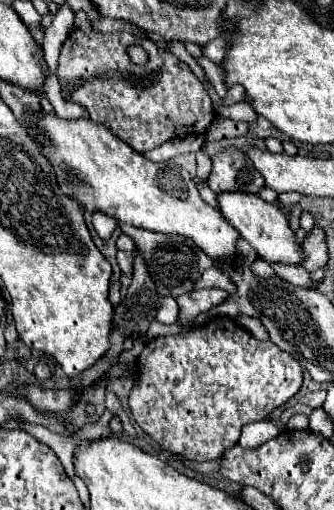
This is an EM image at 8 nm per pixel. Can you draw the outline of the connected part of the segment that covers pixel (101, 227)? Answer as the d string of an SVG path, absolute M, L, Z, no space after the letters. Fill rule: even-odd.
M94 213L94 219L92 219L92 225L96 229L96 233L102 237L102 239L108 239L112 235L112 231L116 229L116 221L112 217L106 217L104 213Z

